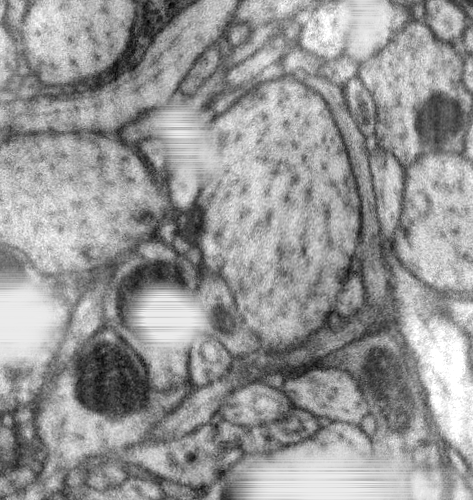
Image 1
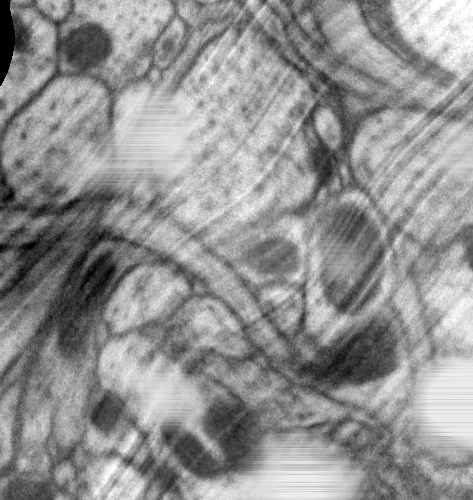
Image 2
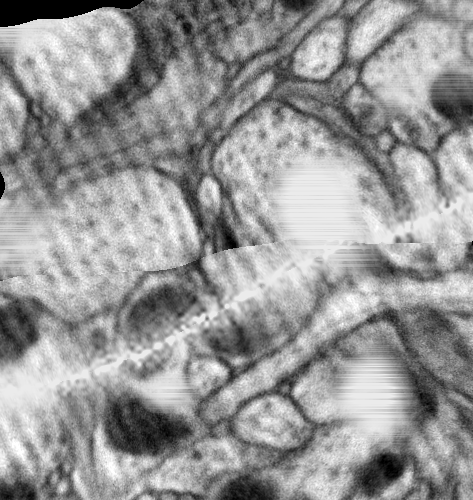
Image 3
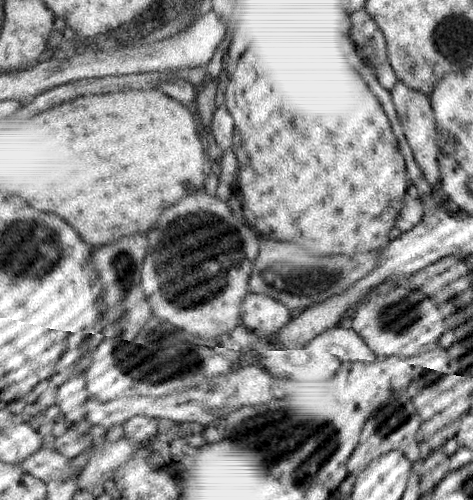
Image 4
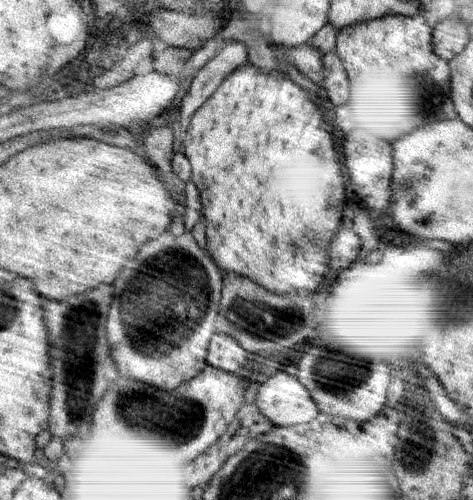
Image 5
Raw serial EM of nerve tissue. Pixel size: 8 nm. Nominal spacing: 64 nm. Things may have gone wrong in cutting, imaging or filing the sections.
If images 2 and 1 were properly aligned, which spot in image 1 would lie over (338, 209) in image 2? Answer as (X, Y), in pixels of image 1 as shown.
(176, 262)

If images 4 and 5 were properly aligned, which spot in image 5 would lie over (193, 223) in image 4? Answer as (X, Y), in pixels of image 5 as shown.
(164, 262)

